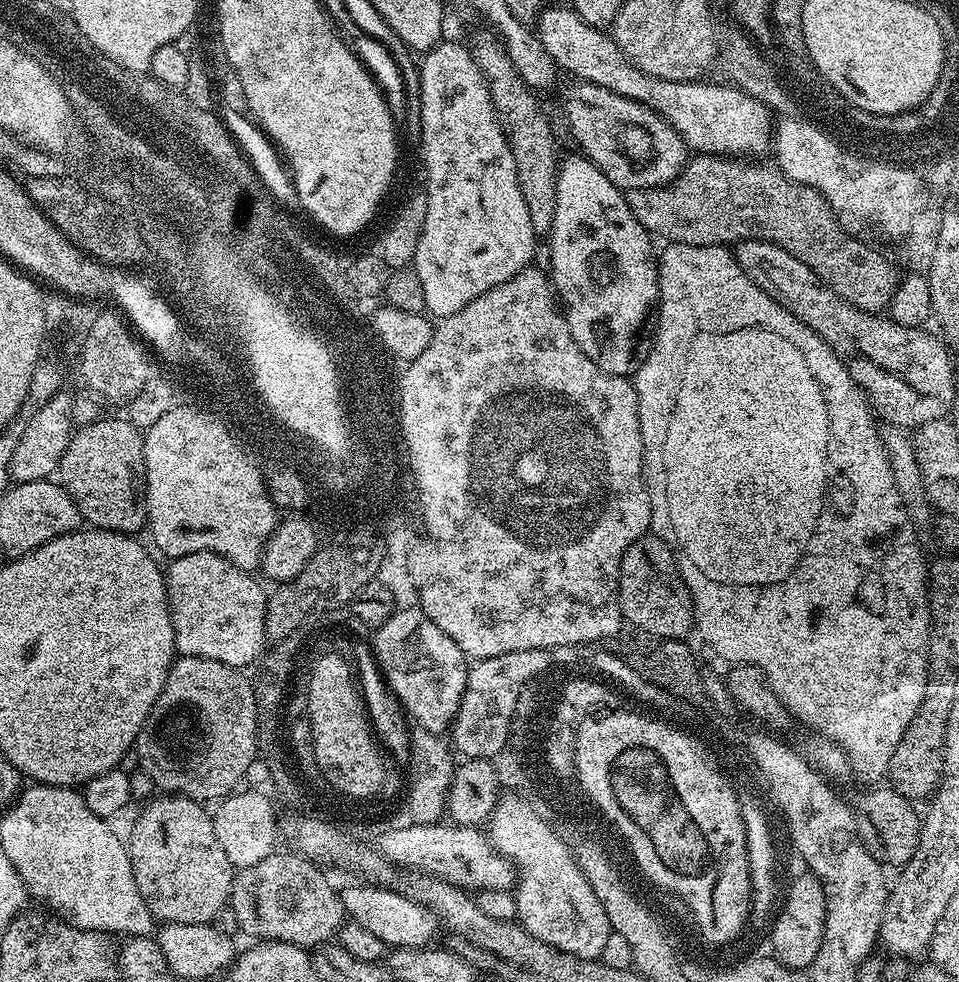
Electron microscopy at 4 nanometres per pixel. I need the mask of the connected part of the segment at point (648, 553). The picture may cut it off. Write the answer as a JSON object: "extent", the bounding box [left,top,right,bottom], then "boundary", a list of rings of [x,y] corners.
{"extent":[620,534,692,640],"boundary":[[[654,534],[639,536],[620,563],[620,614],[633,629],[657,632],[658,640],[681,640],[681,635],[692,621],[692,595],[676,565],[676,555],[662,538]]]}

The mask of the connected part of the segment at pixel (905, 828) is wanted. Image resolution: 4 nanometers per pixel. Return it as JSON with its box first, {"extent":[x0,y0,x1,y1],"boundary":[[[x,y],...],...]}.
{"extent":[855,786,921,866],"boundary":[[[880,786],[869,787],[872,789],[860,801],[855,801],[856,829],[862,838],[862,846],[866,846],[866,850],[881,866],[903,866],[918,846],[921,813],[913,801],[902,798],[902,794],[895,792],[891,786],[876,787]]]}

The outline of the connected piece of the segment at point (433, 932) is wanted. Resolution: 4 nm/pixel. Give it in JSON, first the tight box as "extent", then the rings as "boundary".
{"extent":[340,882,442,948],"boundary":[[[375,882],[368,884],[352,884],[340,892],[340,900],[348,920],[358,922],[358,926],[366,926],[377,938],[382,938],[386,946],[395,948],[426,948],[432,940],[442,932],[442,923],[426,906],[406,898],[403,892],[385,888]]]}

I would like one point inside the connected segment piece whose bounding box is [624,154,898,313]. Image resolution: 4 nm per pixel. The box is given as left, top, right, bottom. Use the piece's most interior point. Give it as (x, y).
(722, 200)

